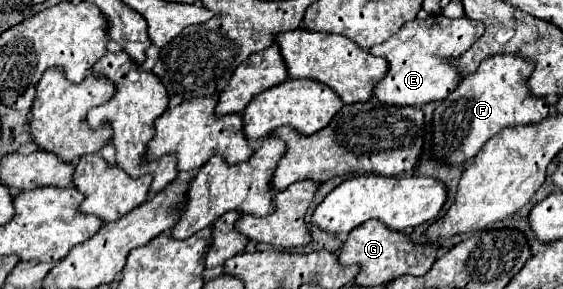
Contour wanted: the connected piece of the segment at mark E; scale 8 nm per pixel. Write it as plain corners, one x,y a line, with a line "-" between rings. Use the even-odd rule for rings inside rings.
428,16
426,20
412,20
406,26
402,26
392,38
388,38
382,44
376,44
370,48
370,54
374,56
382,56
388,62
388,72
384,76
382,82
378,82
372,90
372,98
376,98
382,104
390,104
390,106
422,106
426,102
434,102
434,100
444,100
448,98
448,94
458,86
460,76
458,70
444,62
444,56
460,56
462,52
466,52
476,38
480,38
484,32
484,24
478,20
470,20
470,18
458,18
458,20
450,20
446,16

